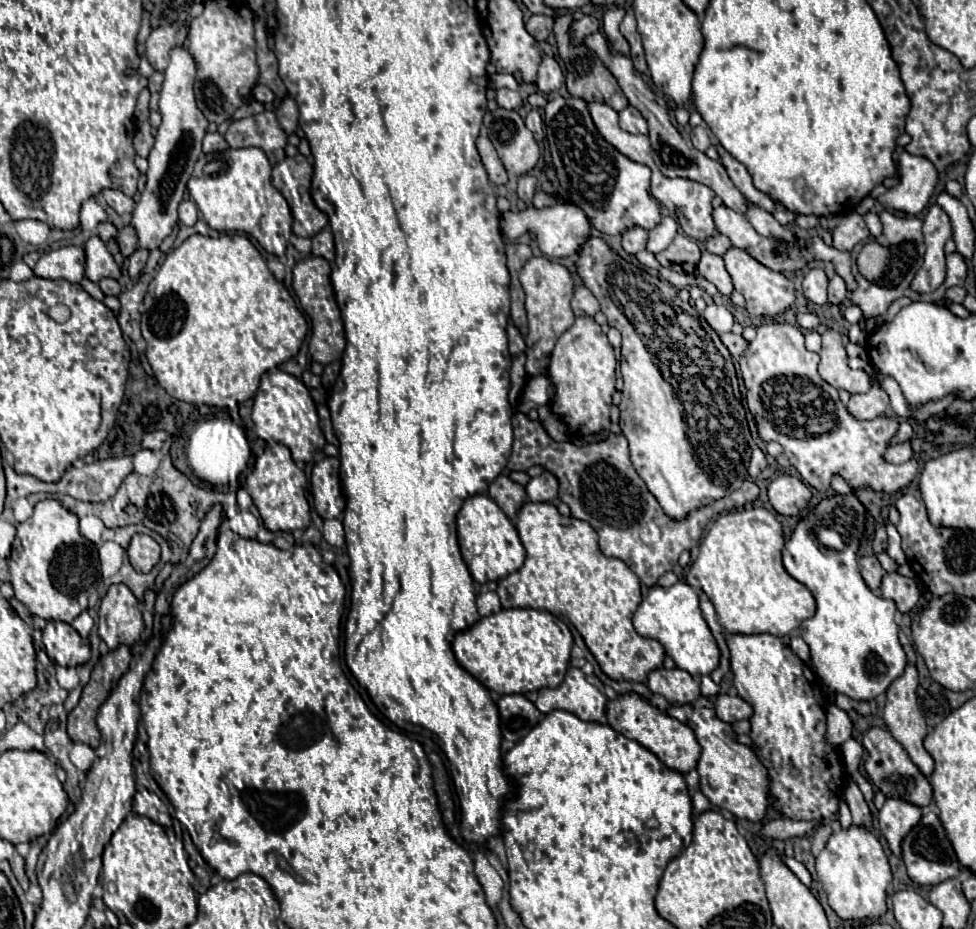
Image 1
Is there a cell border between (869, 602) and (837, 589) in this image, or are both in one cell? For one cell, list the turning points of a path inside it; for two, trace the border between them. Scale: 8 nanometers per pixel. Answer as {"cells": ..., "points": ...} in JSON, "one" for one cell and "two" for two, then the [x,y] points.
{"cells":"one","points":[[844,604],[834,592]]}

